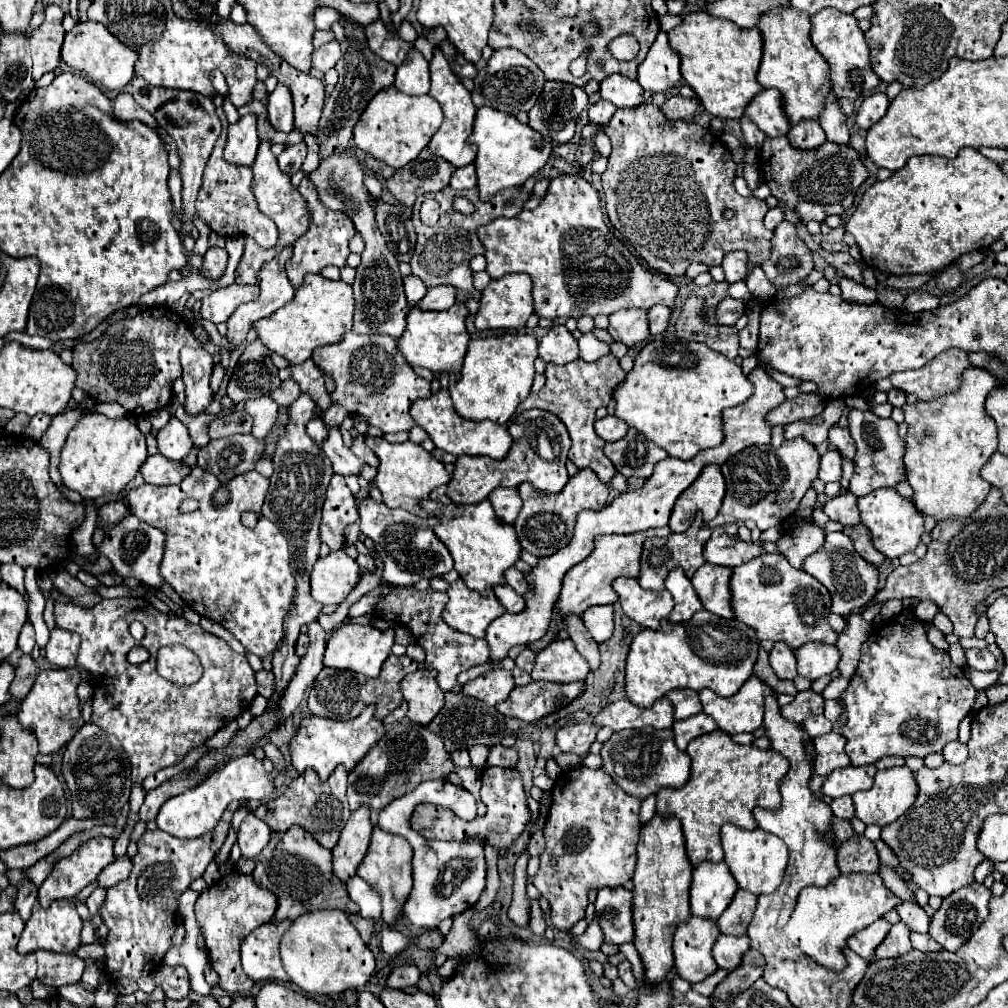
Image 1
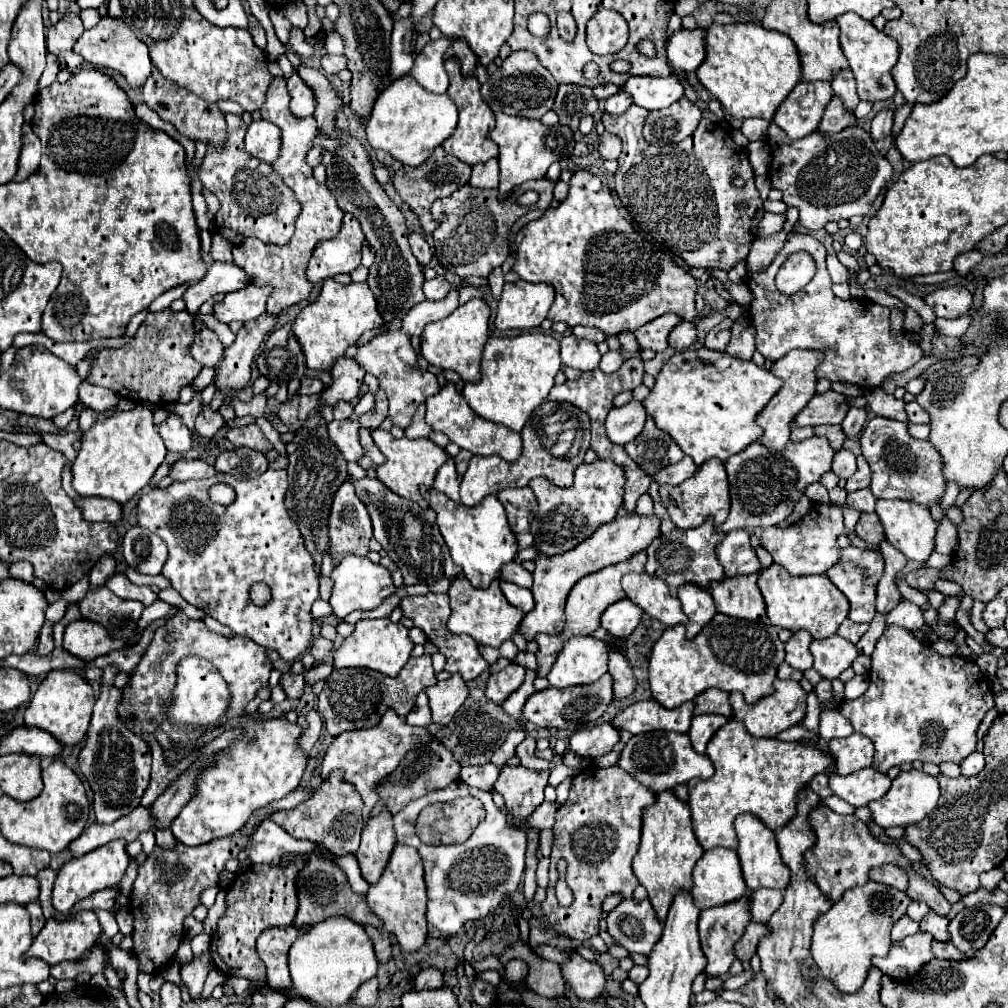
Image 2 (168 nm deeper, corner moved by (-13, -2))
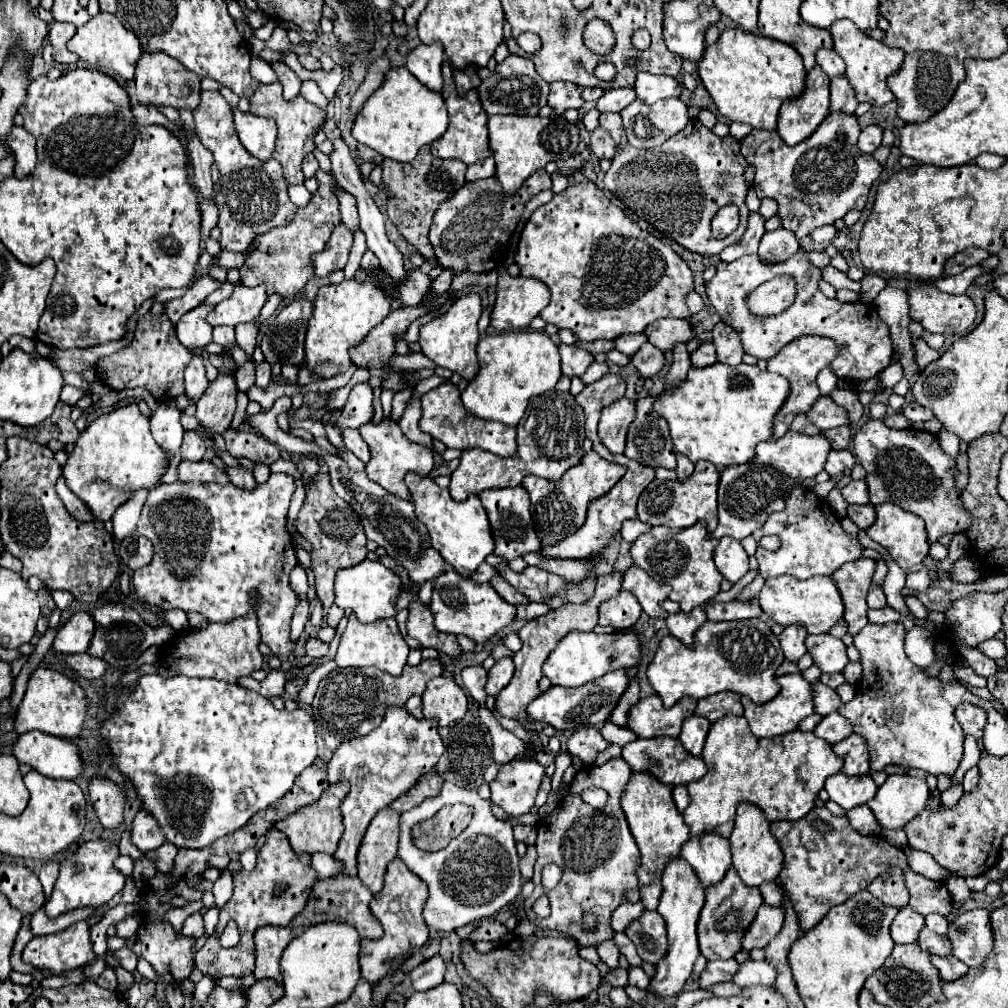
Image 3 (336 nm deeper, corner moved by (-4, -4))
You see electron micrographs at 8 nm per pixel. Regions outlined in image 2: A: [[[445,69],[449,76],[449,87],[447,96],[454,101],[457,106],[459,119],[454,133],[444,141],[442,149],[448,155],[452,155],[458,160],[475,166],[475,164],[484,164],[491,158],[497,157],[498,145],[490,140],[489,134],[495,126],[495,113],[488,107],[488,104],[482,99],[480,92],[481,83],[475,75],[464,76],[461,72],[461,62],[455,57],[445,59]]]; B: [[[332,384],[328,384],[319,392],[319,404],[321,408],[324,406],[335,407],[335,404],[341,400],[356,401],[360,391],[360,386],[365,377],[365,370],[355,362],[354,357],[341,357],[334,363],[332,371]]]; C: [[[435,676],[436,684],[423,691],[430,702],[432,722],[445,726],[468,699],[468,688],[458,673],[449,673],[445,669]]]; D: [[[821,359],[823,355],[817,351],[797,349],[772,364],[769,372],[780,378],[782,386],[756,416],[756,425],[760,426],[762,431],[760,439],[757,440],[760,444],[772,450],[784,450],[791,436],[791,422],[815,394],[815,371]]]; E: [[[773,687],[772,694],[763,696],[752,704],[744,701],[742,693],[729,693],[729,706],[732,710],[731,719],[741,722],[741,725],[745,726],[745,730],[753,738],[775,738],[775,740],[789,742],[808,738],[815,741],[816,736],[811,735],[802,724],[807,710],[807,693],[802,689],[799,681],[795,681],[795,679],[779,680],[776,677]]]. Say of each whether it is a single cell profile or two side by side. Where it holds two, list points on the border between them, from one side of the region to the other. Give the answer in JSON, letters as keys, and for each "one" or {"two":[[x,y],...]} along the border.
{"A":"one","B":"one","C":"one","D":"one","E":{"two":[[801,723],[791,725],[779,731],[773,737]]}}

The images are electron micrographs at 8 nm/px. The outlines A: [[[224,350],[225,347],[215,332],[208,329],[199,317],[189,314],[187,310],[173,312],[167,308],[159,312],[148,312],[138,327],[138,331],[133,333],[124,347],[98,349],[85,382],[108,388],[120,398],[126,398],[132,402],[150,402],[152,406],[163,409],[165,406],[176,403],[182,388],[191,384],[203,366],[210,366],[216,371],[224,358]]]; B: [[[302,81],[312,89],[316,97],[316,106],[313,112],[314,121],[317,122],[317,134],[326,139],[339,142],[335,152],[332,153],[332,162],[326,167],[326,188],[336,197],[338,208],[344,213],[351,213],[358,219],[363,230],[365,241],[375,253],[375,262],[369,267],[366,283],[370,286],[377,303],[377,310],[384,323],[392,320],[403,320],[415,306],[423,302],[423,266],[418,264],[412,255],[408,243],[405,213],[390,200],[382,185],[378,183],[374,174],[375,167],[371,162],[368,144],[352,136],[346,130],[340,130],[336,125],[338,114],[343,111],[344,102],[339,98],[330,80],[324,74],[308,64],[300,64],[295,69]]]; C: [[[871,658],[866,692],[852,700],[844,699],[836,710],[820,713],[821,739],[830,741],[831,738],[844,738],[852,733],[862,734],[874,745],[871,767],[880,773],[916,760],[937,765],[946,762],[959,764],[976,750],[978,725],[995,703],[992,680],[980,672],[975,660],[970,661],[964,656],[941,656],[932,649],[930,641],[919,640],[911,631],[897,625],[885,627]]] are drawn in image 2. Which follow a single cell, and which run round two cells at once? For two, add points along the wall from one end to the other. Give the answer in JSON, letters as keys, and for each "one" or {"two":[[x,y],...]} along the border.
{"A":{"two":[[194,316],[192,318],[194,336],[189,345],[189,351],[201,367]]},"B":"one","C":{"two":[[837,708],[849,721],[854,732]]}}

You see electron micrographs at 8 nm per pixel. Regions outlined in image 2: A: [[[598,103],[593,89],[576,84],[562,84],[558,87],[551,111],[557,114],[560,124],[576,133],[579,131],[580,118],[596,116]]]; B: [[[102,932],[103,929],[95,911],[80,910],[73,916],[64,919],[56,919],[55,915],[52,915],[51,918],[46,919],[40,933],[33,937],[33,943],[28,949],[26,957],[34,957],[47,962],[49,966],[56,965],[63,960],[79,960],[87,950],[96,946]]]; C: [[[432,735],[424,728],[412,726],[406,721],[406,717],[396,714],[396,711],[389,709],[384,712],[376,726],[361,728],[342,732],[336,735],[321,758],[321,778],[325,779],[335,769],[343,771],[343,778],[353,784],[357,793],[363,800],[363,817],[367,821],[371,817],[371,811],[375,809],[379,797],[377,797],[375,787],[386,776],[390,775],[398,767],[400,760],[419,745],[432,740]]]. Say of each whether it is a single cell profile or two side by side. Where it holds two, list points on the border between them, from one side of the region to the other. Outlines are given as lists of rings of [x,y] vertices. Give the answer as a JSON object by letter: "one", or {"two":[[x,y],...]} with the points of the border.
{"A":"one","B":"one","C":"one"}

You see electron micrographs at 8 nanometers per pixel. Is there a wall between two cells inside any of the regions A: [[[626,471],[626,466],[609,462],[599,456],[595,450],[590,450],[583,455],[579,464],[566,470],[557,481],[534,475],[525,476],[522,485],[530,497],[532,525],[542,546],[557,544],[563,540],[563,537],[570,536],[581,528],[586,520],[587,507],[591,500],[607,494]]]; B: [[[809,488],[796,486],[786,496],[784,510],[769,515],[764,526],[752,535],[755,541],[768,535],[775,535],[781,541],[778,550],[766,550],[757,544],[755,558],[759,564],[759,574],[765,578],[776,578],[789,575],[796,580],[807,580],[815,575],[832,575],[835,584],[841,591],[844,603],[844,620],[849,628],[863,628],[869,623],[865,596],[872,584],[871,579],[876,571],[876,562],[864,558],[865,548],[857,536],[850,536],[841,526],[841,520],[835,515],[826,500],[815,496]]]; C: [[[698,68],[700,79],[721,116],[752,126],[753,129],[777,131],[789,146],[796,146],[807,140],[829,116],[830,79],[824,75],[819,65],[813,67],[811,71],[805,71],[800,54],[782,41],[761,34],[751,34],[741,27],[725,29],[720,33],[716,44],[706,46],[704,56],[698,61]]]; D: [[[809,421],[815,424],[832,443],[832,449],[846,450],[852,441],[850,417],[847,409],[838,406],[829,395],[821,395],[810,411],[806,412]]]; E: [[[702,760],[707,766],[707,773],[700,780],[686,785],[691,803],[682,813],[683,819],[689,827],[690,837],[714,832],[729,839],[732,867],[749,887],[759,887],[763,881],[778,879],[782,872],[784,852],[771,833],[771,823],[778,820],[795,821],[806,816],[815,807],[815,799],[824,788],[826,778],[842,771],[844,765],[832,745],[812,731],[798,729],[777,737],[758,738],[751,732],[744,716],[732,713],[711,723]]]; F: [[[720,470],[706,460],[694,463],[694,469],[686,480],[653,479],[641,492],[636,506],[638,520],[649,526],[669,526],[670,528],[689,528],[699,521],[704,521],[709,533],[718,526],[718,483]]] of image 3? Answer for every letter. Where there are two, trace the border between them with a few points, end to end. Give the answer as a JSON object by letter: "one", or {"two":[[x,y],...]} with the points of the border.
{"A":"one","B":{"two":[[862,557],[846,561],[831,574]]},"C":{"two":[[808,71],[804,90],[797,97],[788,99],[780,107],[776,122],[777,130]]},"D":{"two":[[849,425],[845,424],[822,431]]},"E":{"two":[[770,823],[754,803],[741,801],[736,806],[733,827],[728,836],[729,838]]},"F":"one"}

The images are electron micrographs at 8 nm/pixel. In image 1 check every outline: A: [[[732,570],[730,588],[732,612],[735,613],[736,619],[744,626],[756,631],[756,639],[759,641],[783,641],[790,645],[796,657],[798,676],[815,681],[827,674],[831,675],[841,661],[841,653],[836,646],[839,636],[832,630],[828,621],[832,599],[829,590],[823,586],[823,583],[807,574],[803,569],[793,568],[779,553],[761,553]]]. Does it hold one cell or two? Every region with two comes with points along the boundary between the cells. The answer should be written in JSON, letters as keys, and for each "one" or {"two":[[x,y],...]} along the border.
{"A":{"two":[[835,644],[818,640],[806,641],[794,651]]}}

